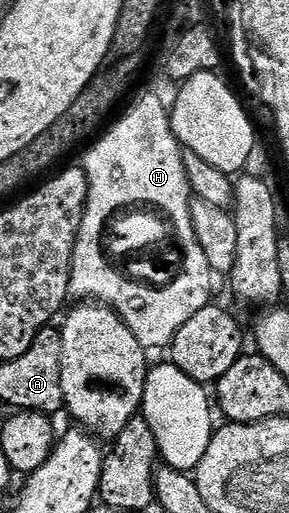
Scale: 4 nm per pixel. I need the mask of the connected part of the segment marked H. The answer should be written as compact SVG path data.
M147 94L100 140L81 162L87 174L87 203L71 261L71 292L75 300L90 300L117 311L145 348L170 347L181 324L212 301L213 271L201 244L194 242L191 223L193 195L185 176L184 147L171 131L168 103Z

